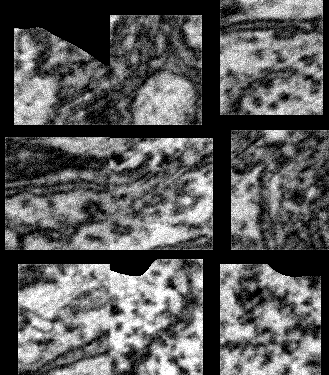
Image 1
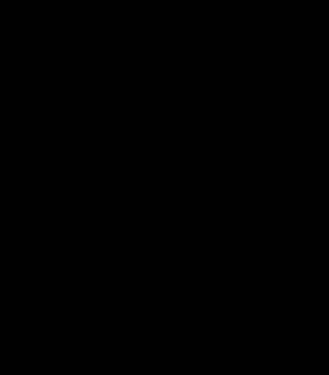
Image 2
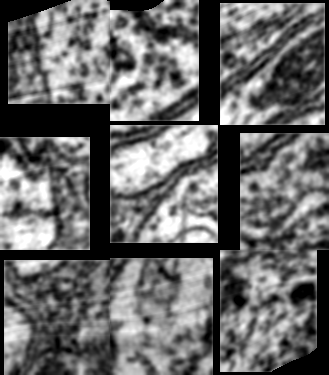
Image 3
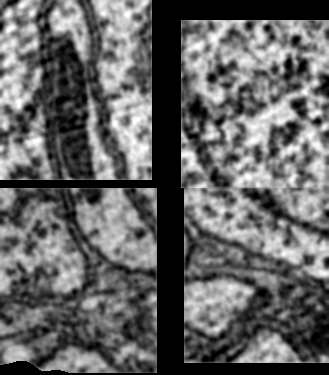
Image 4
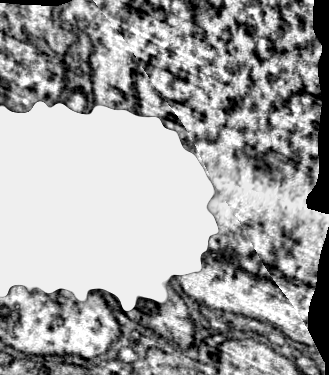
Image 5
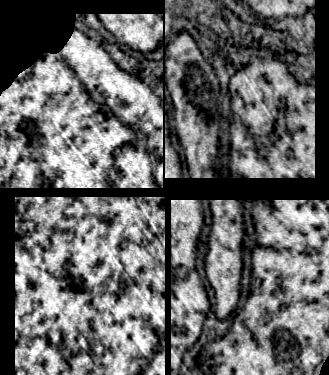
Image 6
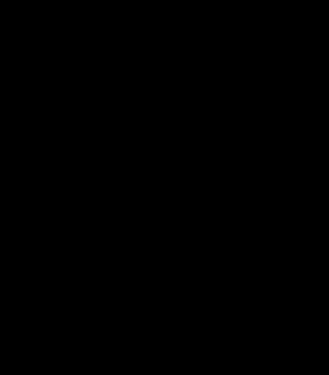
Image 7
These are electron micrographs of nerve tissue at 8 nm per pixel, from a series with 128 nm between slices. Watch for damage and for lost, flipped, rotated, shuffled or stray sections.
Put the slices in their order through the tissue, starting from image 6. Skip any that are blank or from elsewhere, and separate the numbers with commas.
6, 5, 4, 1, 3

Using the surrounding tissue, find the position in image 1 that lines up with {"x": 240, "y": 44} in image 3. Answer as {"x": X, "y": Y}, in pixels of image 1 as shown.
{"x": 18, "y": 222}

